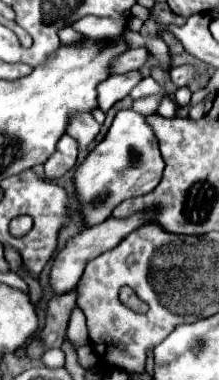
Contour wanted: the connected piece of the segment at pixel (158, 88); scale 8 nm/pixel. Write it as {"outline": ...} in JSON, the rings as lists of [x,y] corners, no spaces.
{"outline":[[[143,79],[133,91],[131,91],[131,97],[133,99],[143,99],[143,97],[149,97],[149,95],[167,95],[167,91],[163,89],[163,85],[157,85],[157,81],[153,79]]]}

